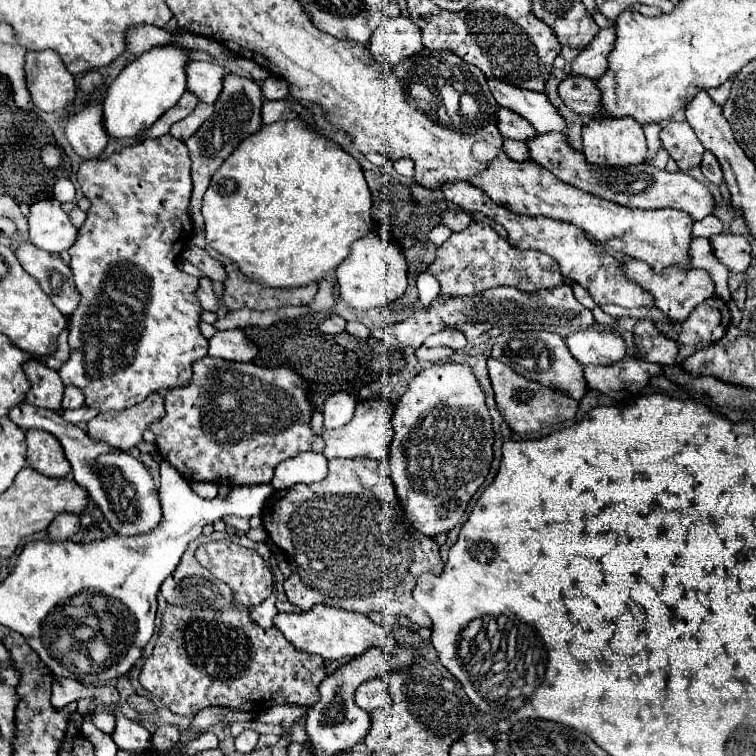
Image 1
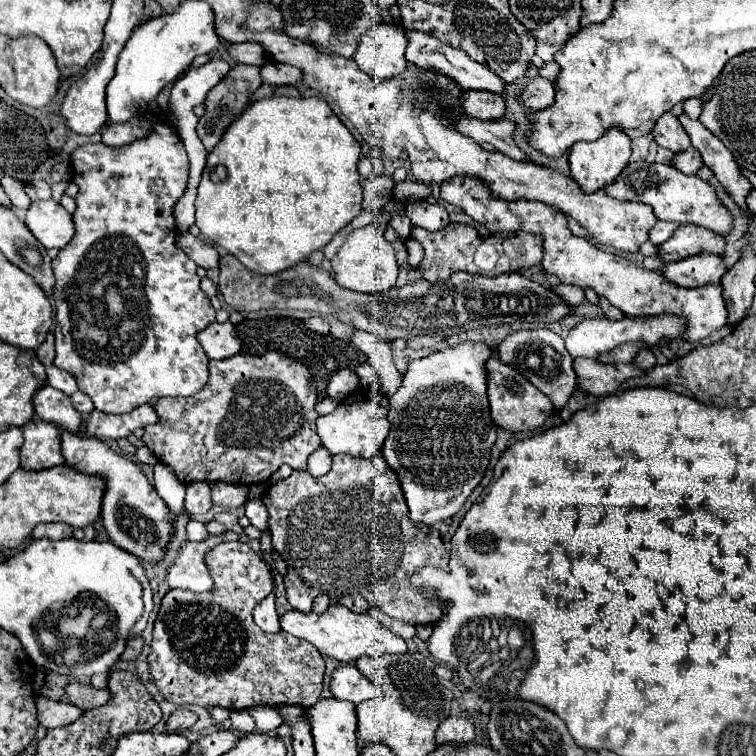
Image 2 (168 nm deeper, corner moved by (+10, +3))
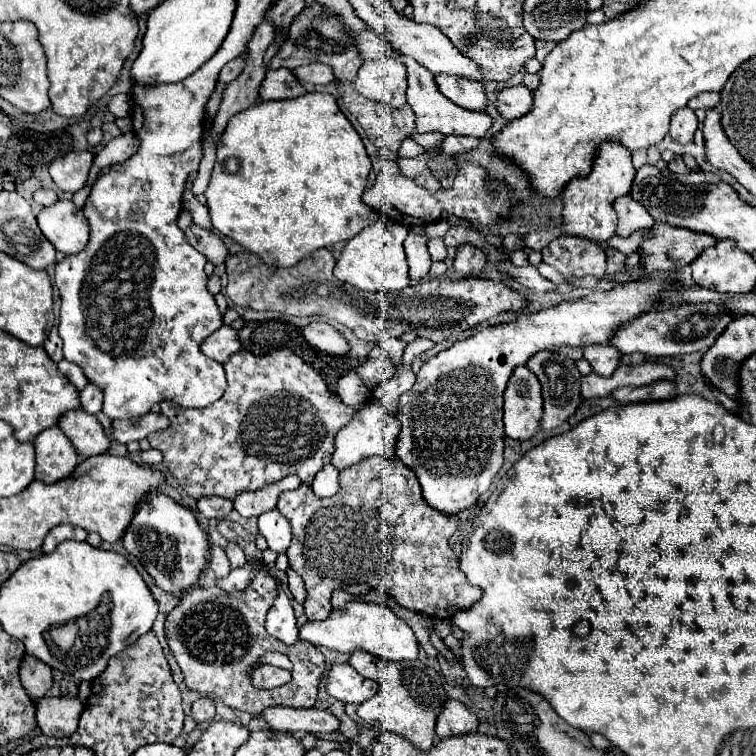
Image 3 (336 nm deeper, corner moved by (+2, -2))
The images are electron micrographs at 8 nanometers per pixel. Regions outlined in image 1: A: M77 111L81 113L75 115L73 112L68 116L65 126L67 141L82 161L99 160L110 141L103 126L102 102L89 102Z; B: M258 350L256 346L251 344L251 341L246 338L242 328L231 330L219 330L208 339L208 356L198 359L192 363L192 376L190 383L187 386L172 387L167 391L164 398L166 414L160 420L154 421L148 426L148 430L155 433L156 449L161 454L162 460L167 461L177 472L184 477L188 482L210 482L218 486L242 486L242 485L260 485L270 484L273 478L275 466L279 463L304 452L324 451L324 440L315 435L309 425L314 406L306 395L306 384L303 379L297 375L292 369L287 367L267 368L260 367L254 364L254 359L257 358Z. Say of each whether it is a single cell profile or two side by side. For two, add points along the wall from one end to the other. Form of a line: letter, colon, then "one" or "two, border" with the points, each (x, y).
A: one
B: two, border (208, 356), (240, 362), (252, 361)

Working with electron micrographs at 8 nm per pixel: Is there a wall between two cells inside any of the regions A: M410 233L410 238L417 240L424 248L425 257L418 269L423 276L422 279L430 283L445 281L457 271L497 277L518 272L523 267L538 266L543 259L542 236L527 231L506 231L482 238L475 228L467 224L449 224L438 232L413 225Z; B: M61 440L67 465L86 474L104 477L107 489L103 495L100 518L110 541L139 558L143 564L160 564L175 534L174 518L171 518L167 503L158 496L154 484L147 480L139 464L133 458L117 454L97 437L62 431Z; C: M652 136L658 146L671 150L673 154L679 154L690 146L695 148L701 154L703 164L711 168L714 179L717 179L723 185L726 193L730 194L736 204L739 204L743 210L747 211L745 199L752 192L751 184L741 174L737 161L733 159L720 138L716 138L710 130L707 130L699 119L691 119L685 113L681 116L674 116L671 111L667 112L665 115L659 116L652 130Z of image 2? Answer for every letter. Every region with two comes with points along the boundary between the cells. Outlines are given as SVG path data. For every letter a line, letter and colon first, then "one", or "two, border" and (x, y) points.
A: one
B: one
C: two, border (678, 116), (677, 119), (688, 135), (691, 145)

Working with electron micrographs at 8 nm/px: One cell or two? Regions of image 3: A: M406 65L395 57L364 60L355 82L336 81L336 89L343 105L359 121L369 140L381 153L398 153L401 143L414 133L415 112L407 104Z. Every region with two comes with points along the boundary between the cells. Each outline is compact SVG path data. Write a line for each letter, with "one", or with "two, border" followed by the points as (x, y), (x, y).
A: two, border (354, 82), (354, 86), (361, 94), (373, 100), (395, 107), (406, 104)

